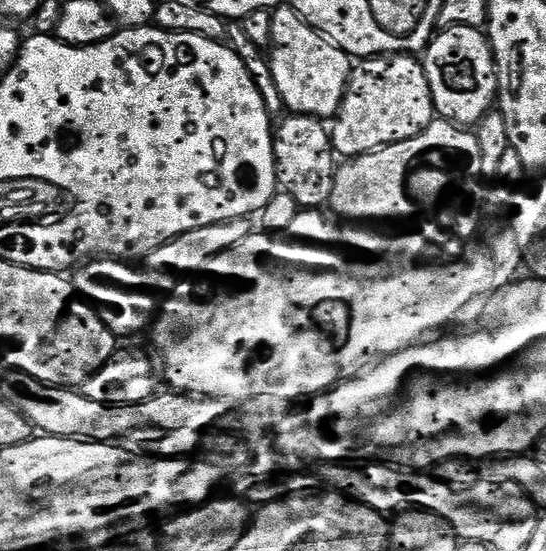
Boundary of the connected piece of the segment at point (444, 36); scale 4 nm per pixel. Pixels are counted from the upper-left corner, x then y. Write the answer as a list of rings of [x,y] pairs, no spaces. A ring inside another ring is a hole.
[[[468,25],[440,28],[422,54],[423,70],[429,79],[436,114],[460,127],[474,127],[485,114],[492,112],[499,92],[495,56],[483,29]]]

